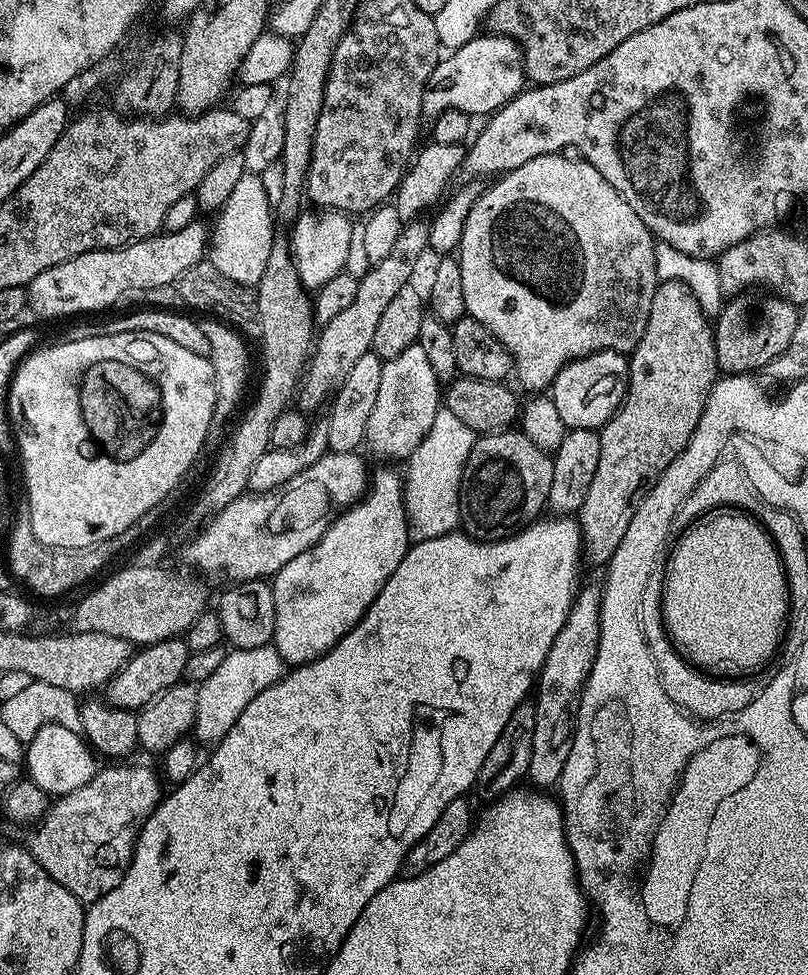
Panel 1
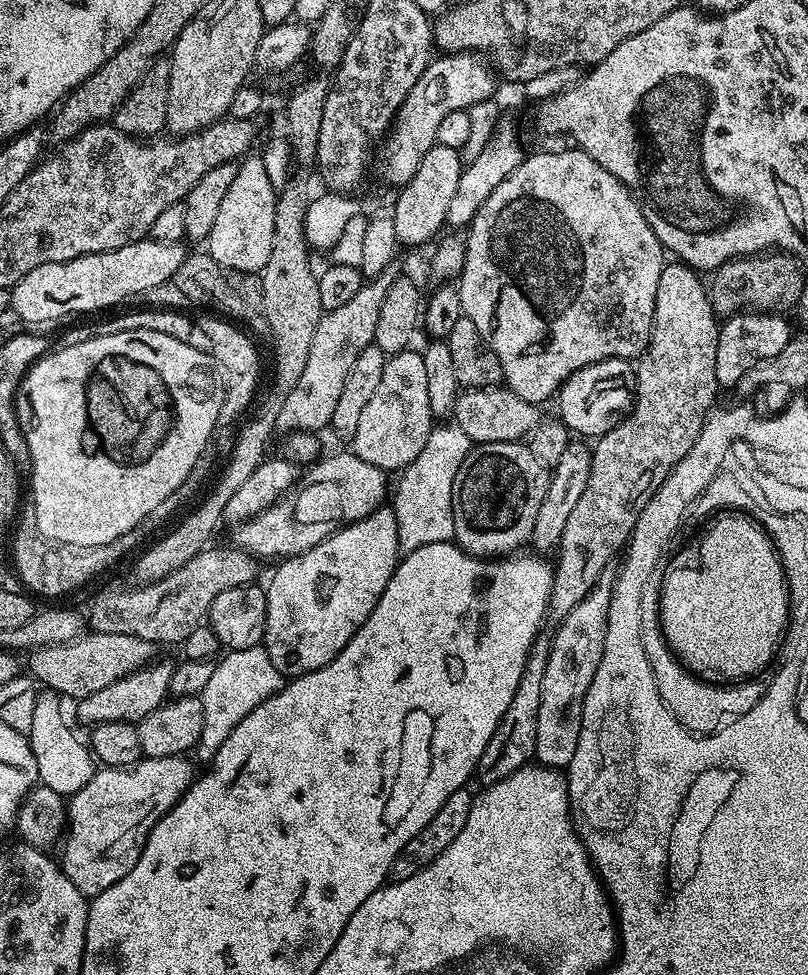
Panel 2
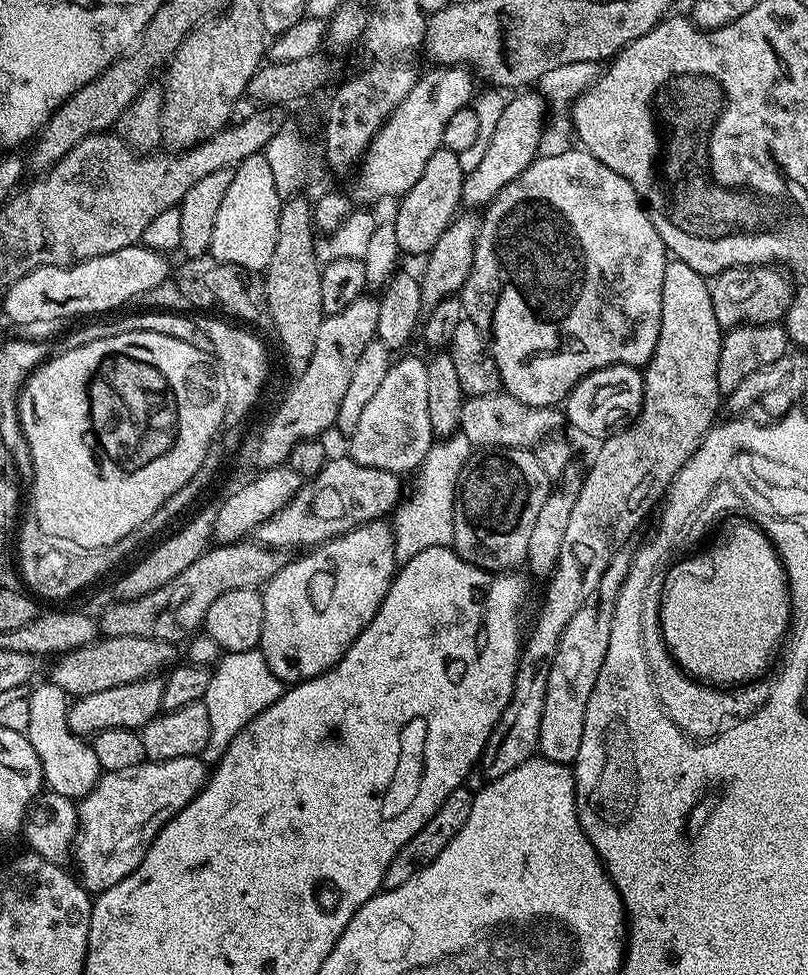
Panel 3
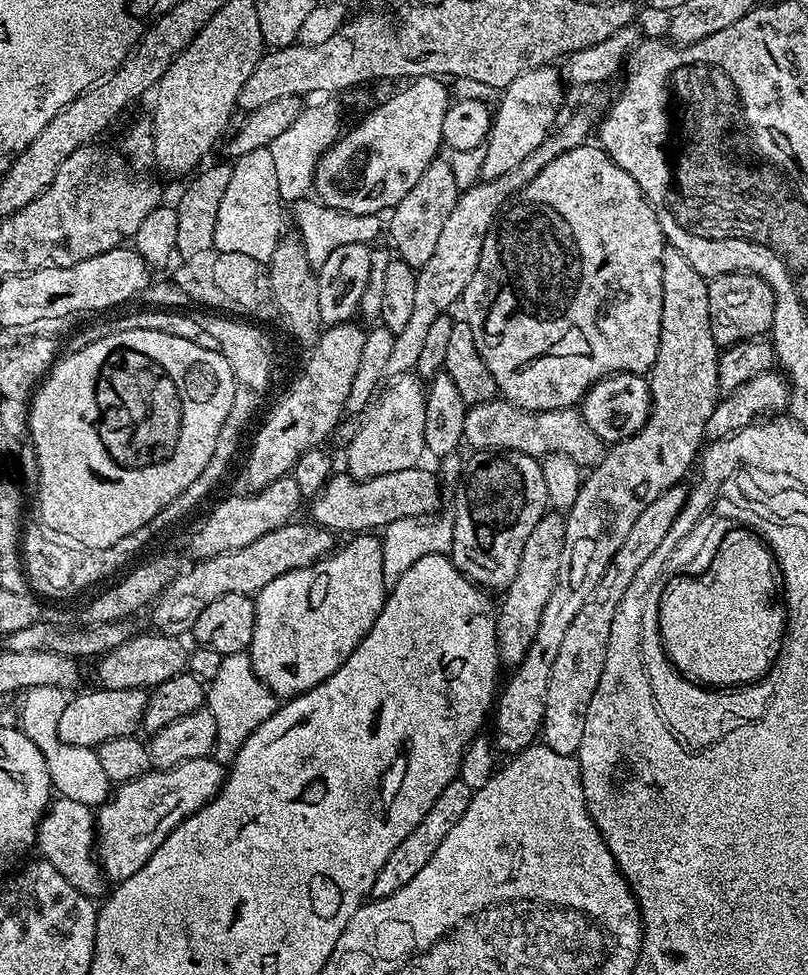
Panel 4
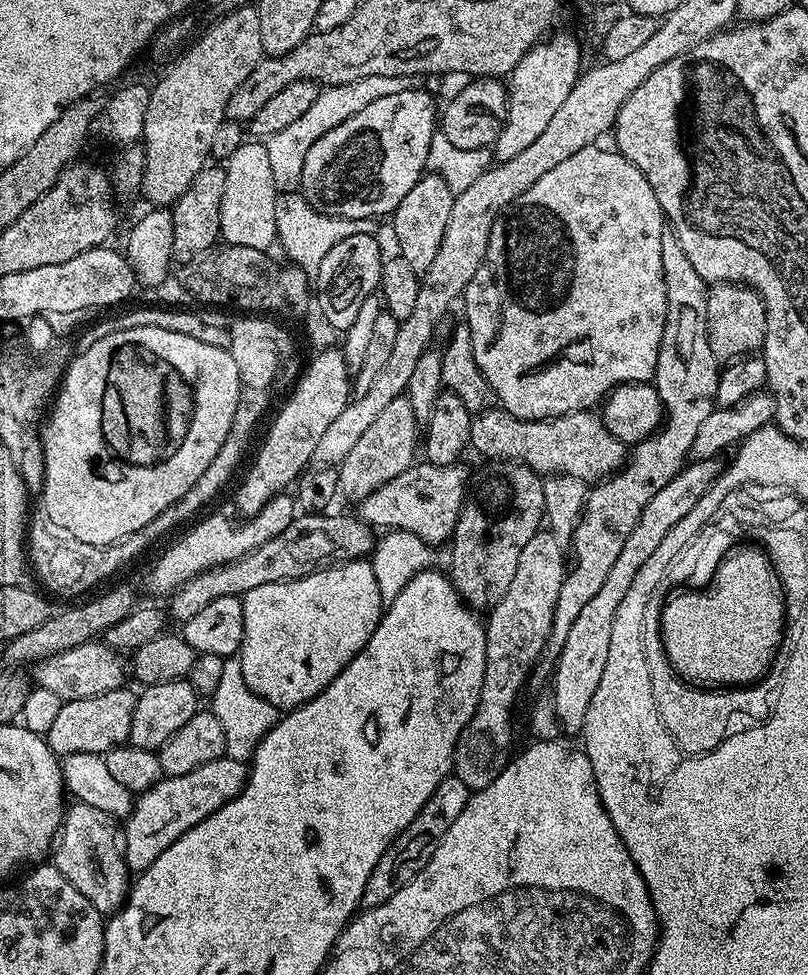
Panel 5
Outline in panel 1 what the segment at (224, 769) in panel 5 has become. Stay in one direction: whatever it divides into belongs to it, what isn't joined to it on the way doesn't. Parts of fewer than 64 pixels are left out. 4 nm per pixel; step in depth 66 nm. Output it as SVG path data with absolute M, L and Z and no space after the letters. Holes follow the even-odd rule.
M116 762L113 768L101 767L92 775L90 782L86 782L86 786L78 786L78 790L53 799L48 811L29 831L33 832L26 841L28 853L40 863L46 874L50 874L50 878L54 878L54 882L58 882L58 886L66 886L66 890L70 890L70 894L74 894L74 898L78 898L85 906L110 894L110 890L122 882L132 861L138 834L162 799L160 780L155 770L144 764L128 763L132 762Z

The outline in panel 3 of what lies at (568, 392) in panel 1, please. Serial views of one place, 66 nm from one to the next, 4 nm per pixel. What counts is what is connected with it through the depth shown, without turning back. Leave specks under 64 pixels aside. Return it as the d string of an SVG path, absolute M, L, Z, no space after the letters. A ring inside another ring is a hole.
M615 364L594 370L576 384L566 401L566 418L584 435L603 442L635 422L643 406L644 377L641 369Z

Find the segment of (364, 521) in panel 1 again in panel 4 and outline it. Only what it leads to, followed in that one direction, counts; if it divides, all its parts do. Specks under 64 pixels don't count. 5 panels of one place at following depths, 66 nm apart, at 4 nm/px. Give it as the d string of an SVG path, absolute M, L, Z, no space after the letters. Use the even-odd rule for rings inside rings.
M372 534L357 535L348 548L341 547L309 568L294 570L274 578L270 586L254 596L254 632L247 654L251 657L253 674L277 698L302 696L314 686L326 682L356 652L369 627L376 621L386 599L386 581L381 570L380 540Z

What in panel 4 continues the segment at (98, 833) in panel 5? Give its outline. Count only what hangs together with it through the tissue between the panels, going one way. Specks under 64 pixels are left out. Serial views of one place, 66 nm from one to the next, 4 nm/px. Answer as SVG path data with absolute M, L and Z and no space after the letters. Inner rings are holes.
M63 798L51 801L50 809L38 829L38 852L43 859L70 882L83 896L89 898L103 897L106 872L98 859L97 853L92 853L98 844L98 820L93 809L82 802L74 802Z

